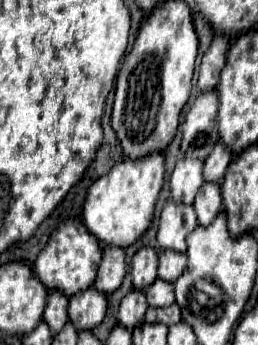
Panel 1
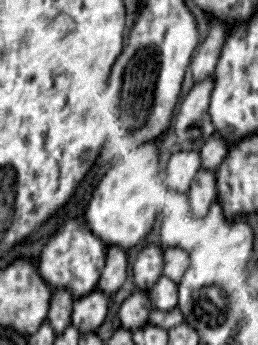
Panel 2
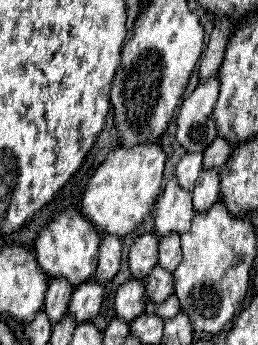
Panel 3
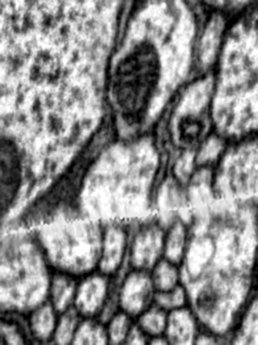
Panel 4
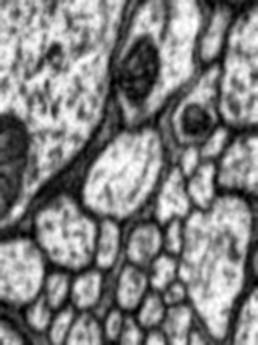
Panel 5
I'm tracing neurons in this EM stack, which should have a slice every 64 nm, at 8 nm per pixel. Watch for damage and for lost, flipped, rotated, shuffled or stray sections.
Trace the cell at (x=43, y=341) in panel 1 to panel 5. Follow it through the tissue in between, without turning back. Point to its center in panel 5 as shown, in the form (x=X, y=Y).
(x=39, y=316)

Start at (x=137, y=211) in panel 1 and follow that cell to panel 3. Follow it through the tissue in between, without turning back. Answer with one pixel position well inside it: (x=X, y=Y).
(x=123, y=190)

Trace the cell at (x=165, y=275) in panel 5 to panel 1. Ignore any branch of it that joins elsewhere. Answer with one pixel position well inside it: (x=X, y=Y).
(x=160, y=294)

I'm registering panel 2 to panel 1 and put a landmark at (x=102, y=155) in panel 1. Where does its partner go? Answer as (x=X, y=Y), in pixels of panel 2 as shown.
(x=107, y=160)

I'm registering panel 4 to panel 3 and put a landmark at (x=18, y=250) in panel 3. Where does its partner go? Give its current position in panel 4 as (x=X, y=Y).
(x=22, y=247)

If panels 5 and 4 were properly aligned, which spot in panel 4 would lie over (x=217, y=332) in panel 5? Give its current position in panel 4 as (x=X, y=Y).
(x=222, y=331)

